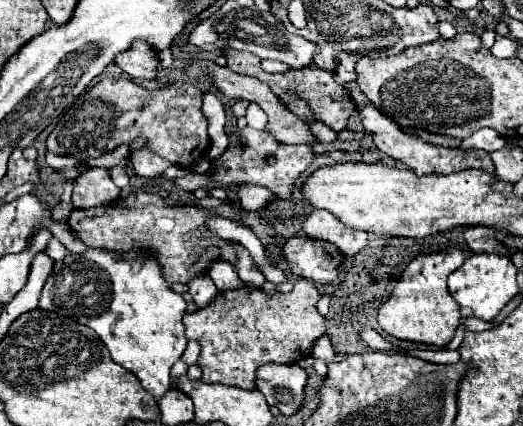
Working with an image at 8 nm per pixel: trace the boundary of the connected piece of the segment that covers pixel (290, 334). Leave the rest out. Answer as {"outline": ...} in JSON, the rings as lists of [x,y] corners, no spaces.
{"outline":[[[297,280],[295,290],[291,294],[267,294],[259,288],[237,288],[219,292],[217,298],[193,312],[185,314],[185,336],[191,340],[199,340],[201,354],[199,354],[199,366],[203,370],[205,382],[217,382],[227,386],[239,386],[243,390],[255,390],[255,378],[257,368],[263,364],[295,364],[301,360],[301,356],[311,356],[311,348],[319,336],[325,334],[325,318],[317,312],[315,304],[321,298],[317,286],[309,280]]]}

